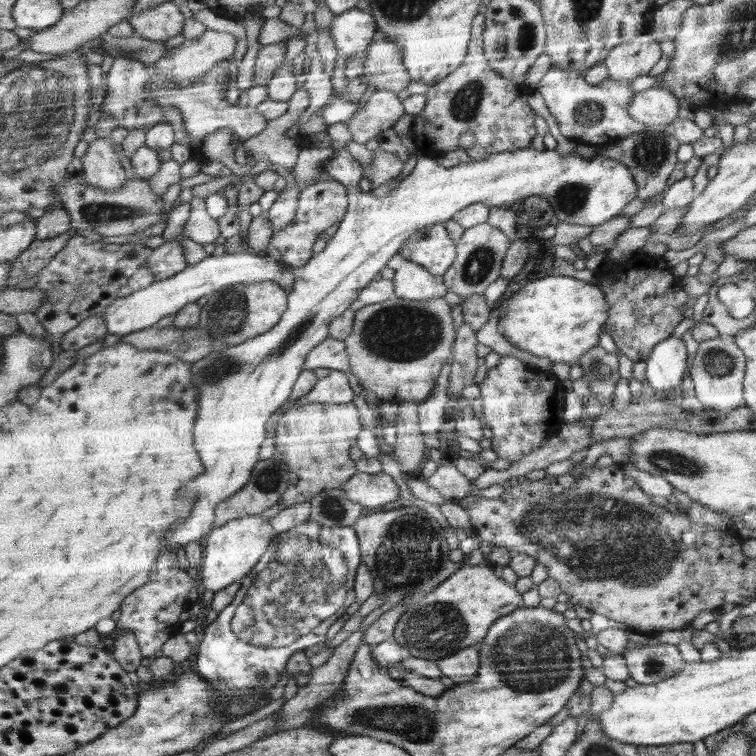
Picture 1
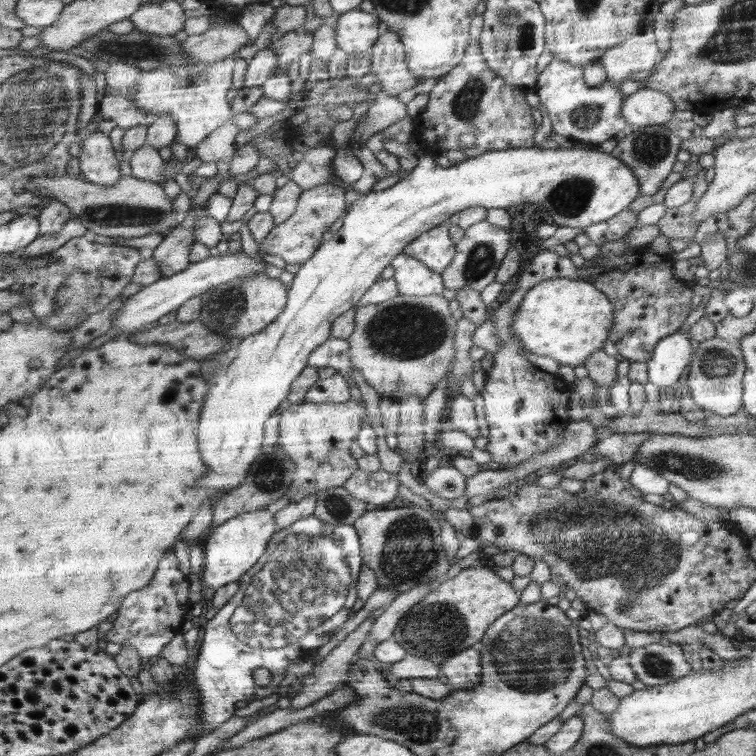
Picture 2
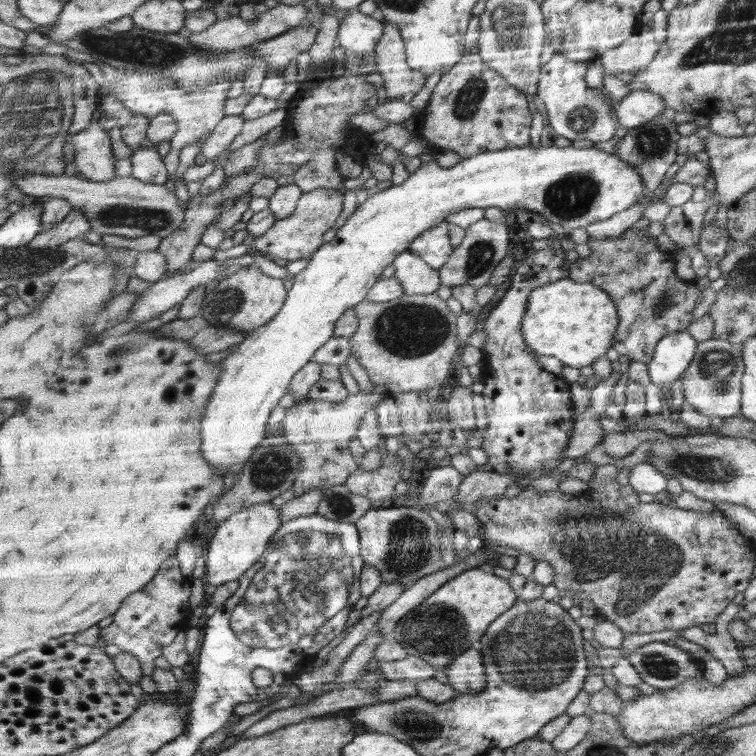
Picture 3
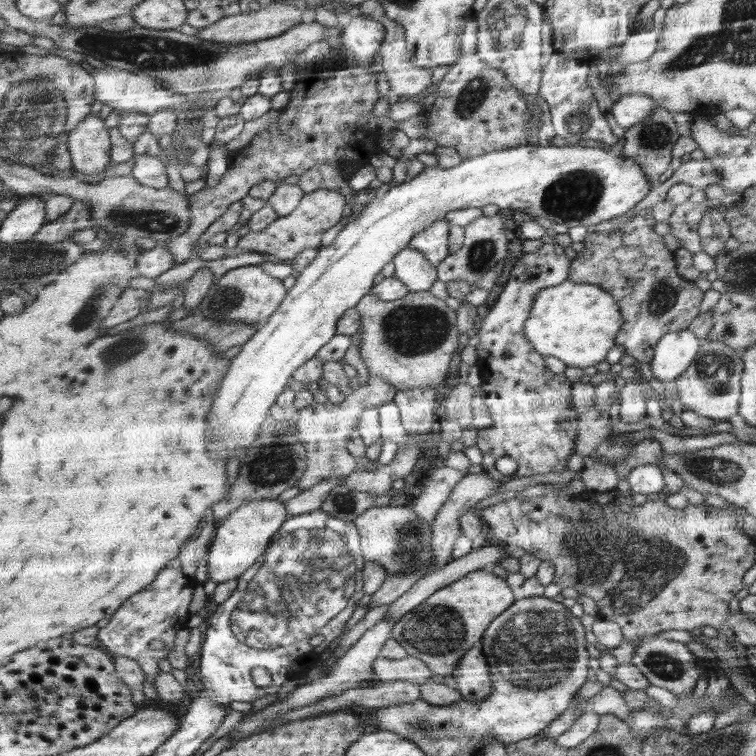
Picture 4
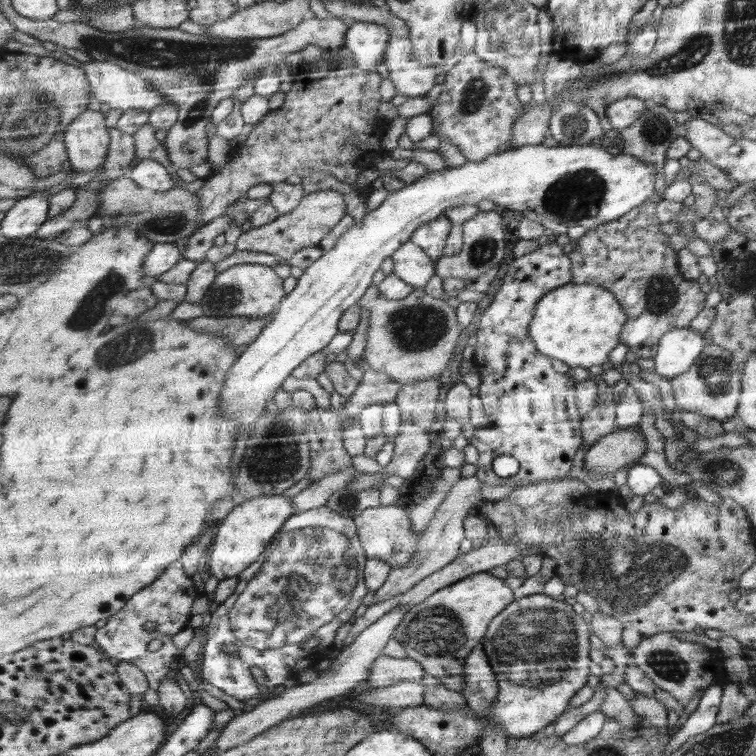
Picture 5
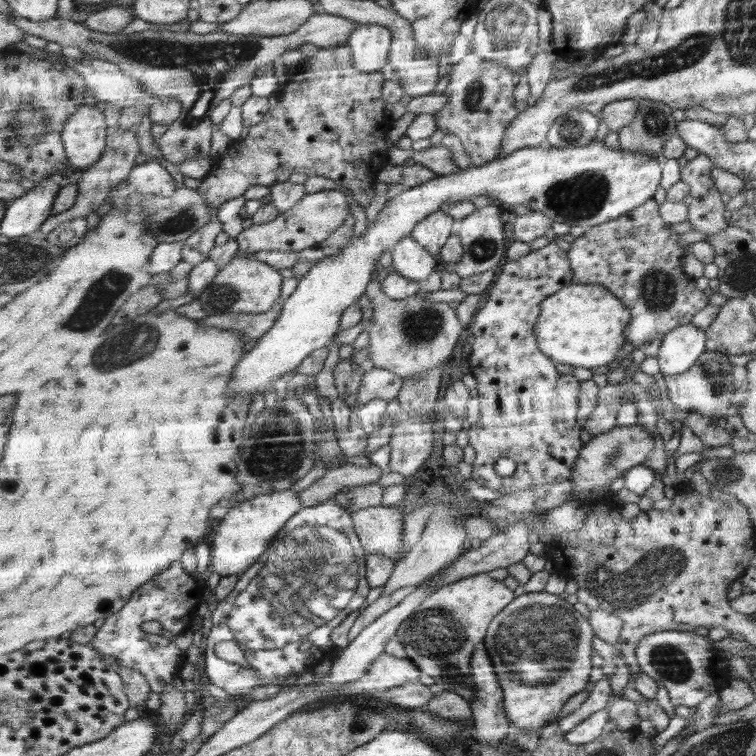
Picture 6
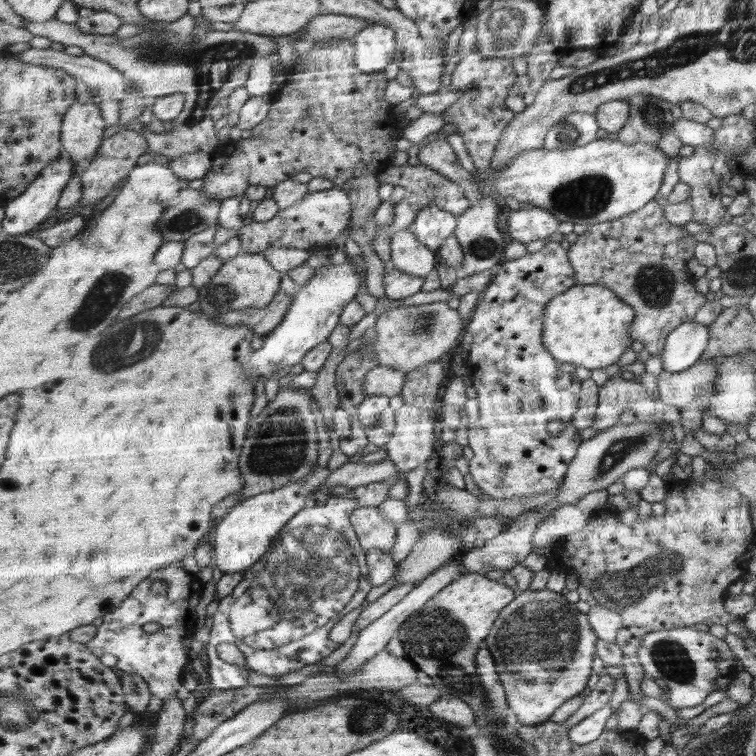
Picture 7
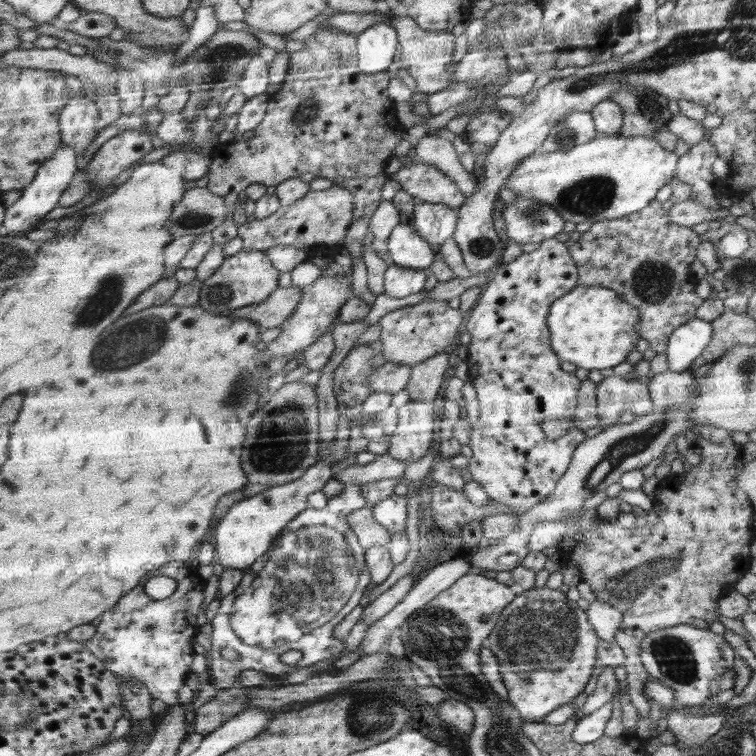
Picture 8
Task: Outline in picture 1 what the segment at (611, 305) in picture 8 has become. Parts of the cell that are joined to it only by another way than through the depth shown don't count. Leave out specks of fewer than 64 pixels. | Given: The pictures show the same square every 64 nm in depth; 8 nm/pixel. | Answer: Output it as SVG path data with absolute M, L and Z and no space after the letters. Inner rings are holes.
M563 275L540 277L534 282L527 281L507 301L497 303L497 310L500 312L499 331L514 346L527 350L530 354L549 358L554 363L576 363L585 352L598 346L600 332L608 322L610 308L602 291L596 286L590 286L590 283Z

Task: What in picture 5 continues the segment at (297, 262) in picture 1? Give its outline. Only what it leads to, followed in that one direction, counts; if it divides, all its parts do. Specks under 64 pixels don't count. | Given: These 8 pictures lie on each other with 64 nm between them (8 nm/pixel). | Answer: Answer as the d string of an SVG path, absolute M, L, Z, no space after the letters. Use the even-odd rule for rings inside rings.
M319 190L305 194L292 212L276 217L270 224L242 233L235 242L235 248L238 251L247 251L248 253L270 253L280 257L285 262L298 250L302 250L310 244L318 244L342 220L344 214L346 214L346 206L344 206L340 192Z

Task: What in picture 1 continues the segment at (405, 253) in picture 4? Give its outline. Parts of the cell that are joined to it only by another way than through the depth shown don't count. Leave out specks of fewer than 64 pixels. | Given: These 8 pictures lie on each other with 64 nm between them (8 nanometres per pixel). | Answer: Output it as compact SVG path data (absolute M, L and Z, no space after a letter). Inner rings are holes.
M395 255L387 263L394 270L394 296L408 300L428 300L444 297L447 287L443 275L436 276L423 266Z

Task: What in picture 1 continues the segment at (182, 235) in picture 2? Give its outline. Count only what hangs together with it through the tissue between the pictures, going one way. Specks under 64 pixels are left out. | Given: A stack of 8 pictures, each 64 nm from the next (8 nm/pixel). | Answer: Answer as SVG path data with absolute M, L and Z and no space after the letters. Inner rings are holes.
M179 240L165 241L148 257L147 265L154 273L155 281L164 280L187 268L184 248Z

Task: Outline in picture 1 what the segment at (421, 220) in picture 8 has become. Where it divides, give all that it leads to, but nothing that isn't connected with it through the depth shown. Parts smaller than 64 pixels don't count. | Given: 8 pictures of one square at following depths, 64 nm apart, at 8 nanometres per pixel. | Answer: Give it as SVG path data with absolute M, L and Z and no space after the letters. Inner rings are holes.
M439 223L420 229L410 236L400 249L399 255L440 276L455 262L458 254L455 242L447 232L446 224Z

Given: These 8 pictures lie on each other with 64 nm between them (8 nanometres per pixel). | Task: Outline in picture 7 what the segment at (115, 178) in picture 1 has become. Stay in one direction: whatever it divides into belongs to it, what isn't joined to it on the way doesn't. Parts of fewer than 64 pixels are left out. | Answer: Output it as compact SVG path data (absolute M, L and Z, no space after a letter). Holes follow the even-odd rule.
M96 101L76 102L64 118L63 128L64 152L72 157L72 162L98 158L108 124Z

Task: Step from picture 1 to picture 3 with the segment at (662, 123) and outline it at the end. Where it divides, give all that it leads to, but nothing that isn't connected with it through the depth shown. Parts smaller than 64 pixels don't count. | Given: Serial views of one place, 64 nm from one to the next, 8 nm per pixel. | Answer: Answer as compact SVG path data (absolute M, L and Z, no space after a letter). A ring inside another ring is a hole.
M632 91L616 105L616 119L620 127L628 130L638 128L668 113L671 111L668 112L664 98L650 91Z

